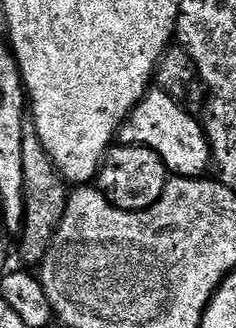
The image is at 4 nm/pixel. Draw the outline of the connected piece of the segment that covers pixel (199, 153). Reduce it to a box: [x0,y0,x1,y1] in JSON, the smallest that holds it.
[120,90,213,178]

